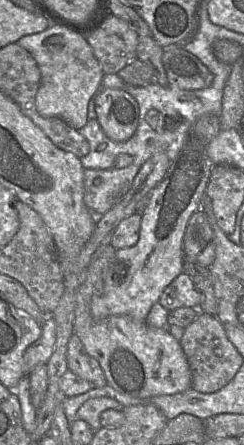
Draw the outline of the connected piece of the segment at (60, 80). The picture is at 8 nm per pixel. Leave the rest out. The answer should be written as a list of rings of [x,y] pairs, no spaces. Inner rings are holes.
[[[51,24],[45,31],[23,36],[16,43],[33,56],[41,72],[41,83],[36,94],[39,114],[61,118],[75,130],[82,129],[88,122],[89,101],[100,91],[104,76],[85,36]]]

